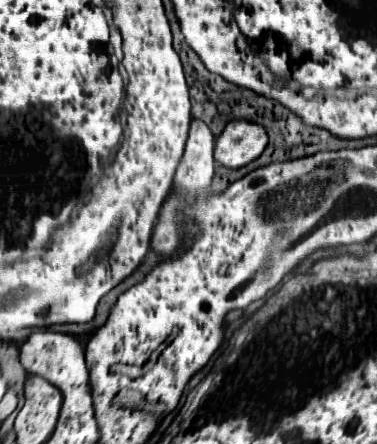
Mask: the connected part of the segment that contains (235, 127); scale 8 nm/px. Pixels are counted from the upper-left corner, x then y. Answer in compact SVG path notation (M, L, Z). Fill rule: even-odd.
M232 121L216 139L214 159L228 169L240 169L260 157L266 143L268 135L264 129L260 129L260 125L252 125L248 121Z

